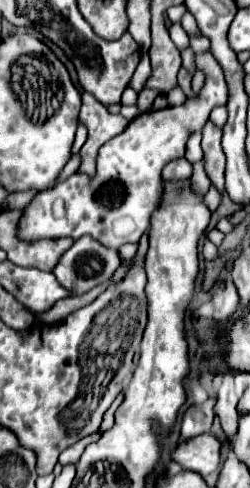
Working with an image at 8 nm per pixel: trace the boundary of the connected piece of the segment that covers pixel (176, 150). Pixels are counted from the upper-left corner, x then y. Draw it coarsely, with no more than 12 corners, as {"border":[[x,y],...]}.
{"border":[[222,67],[196,99],[138,115],[22,211],[22,241],[138,243],[160,173],[226,103]]}

